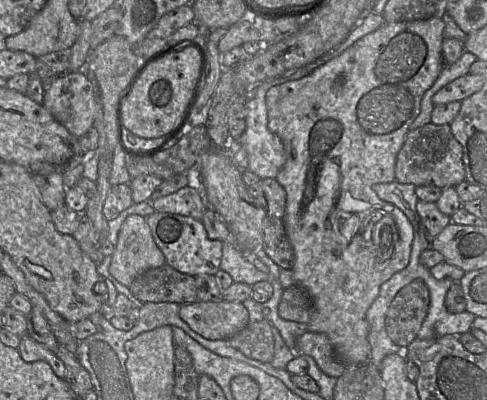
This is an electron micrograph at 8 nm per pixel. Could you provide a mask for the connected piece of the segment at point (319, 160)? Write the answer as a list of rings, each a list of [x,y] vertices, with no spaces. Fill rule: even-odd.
[[[439,17],[407,22],[385,22],[379,29],[363,36],[340,55],[316,68],[310,74],[298,80],[287,81],[285,83],[275,85],[271,87],[266,94],[268,128],[272,133],[280,138],[286,154],[286,162],[278,172],[275,179],[286,192],[284,227],[294,252],[294,263],[292,266],[293,278],[295,285],[298,285],[307,293],[313,306],[311,317],[307,322],[307,330],[325,334],[329,338],[337,357],[346,365],[361,364],[370,361],[371,348],[368,341],[368,323],[366,320],[366,312],[378,296],[381,285],[390,279],[395,273],[403,270],[410,261],[412,243],[414,239],[414,229],[412,224],[399,208],[391,203],[381,200],[373,191],[372,187],[377,183],[390,183],[395,181],[395,163],[397,154],[404,143],[407,133],[409,132],[411,123],[420,114],[423,95],[434,84],[437,77],[441,73],[442,68],[444,67],[442,55],[444,28],[445,23],[443,19]],[[376,210],[382,210],[388,213],[394,220],[394,224],[392,224],[389,220],[387,220],[387,223],[384,223],[384,227],[381,229],[381,235],[384,233],[385,237],[386,232],[390,231],[394,233],[395,229],[398,234],[398,240],[394,244],[393,254],[389,259],[385,260],[381,259],[381,246],[379,252],[377,252],[376,245],[372,242],[372,239],[363,240],[363,238],[360,238],[360,235],[357,233],[360,227],[360,217],[357,213],[370,213],[375,212]],[[352,236],[354,236],[354,238],[351,244],[347,246],[347,241]]]

